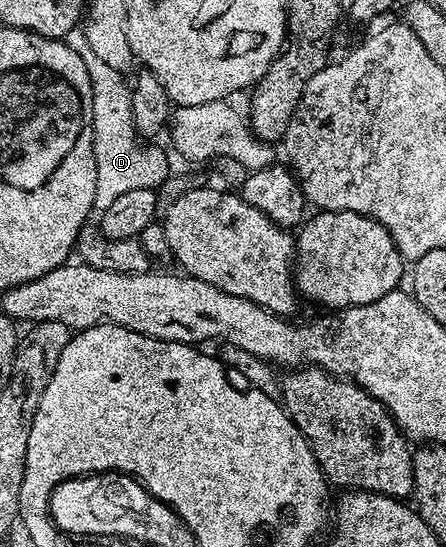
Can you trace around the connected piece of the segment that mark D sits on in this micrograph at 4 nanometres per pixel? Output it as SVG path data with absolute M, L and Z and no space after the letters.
M79 26L70 29L63 37L64 43L82 57L82 65L86 65L86 73L90 73L90 89L92 90L92 140L94 141L94 161L98 169L98 185L94 189L94 208L97 212L103 212L113 204L122 193L134 189L159 188L166 176L170 174L168 167L168 155L160 147L147 147L147 142L142 141L137 134L135 123L132 120L130 83L118 69L112 69L90 49L86 41L86 33Z

